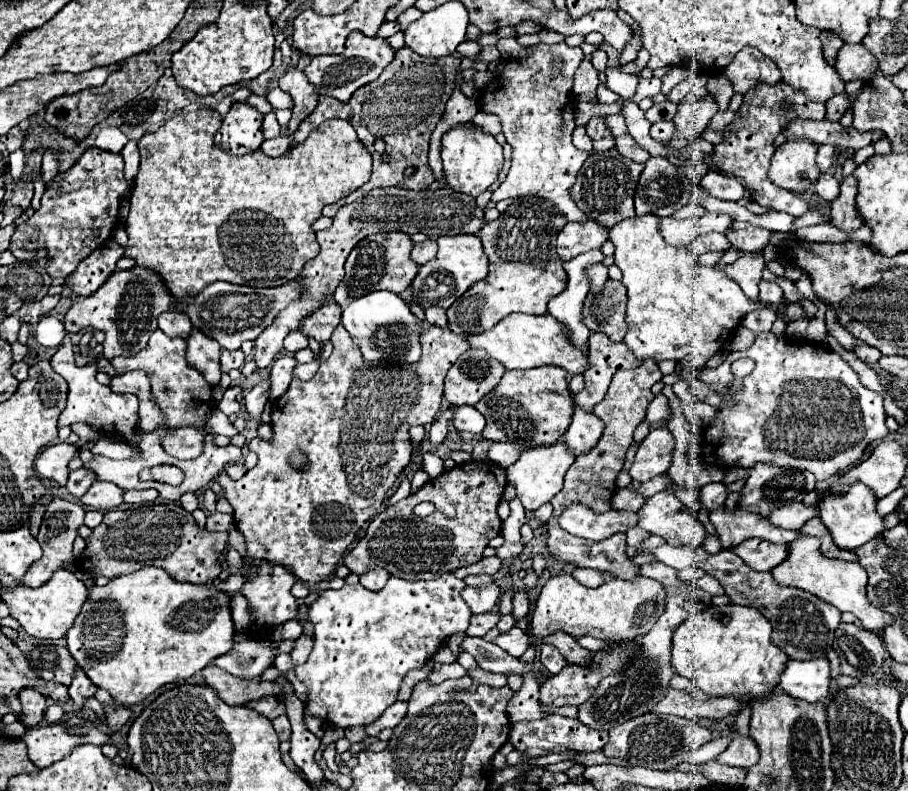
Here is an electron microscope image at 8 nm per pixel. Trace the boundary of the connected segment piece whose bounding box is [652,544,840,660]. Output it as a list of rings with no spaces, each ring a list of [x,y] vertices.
[[[664,544],[664,546],[654,548],[652,554],[660,562],[676,570],[682,570],[688,566],[704,568],[704,572],[708,572],[710,576],[722,582],[726,596],[730,598],[732,604],[750,606],[762,612],[762,616],[772,624],[772,644],[784,650],[790,660],[814,660],[814,658],[826,656],[832,650],[834,630],[840,624],[840,612],[834,606],[818,600],[806,590],[790,588],[790,586],[782,586],[774,582],[770,572],[752,570],[732,550],[708,554],[704,548],[676,548],[676,546]]]

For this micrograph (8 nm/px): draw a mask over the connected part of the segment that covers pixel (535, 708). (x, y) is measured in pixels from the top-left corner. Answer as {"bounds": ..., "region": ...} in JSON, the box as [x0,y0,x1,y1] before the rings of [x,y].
{"bounds":[508,672,548,724],"region":[[[526,672],[526,676],[522,676],[522,678],[524,678],[522,688],[508,702],[508,716],[510,716],[512,724],[522,722],[522,720],[538,720],[540,716],[548,716],[548,712],[544,712],[538,702],[536,672]]]}

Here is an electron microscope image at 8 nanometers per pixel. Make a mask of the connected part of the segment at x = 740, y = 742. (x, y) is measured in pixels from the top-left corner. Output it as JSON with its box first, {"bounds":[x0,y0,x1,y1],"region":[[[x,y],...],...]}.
{"bounds":[716,730,758,768],"region":[[[732,730],[734,740],[732,744],[716,756],[716,762],[728,764],[728,766],[738,766],[738,768],[752,768],[758,762],[758,746],[752,738],[740,736],[736,730]]]}

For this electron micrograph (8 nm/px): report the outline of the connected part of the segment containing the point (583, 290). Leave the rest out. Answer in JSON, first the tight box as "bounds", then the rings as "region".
{"bounds":[548,250,604,346],"region":[[[590,250],[586,254],[566,260],[564,270],[568,274],[568,286],[548,304],[548,314],[552,314],[570,330],[570,340],[576,346],[586,346],[590,336],[588,328],[582,324],[582,302],[590,290],[590,280],[586,280],[586,268],[602,260],[604,254],[600,250]]]}

